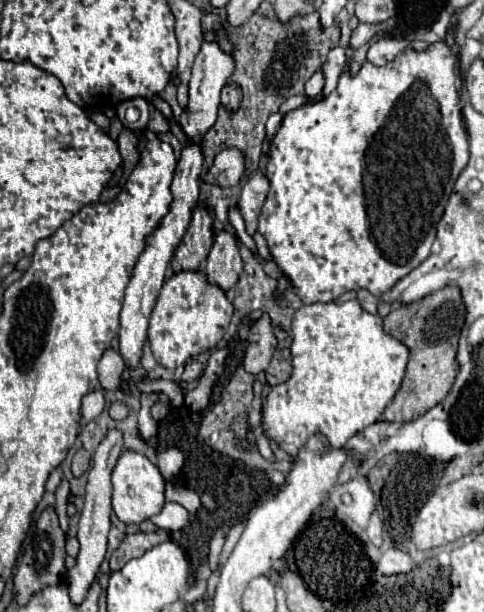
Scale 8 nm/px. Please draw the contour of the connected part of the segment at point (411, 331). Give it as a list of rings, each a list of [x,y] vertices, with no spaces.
[[[446,286],[412,304],[402,304],[384,318],[384,330],[410,348],[410,362],[398,394],[394,396],[392,404],[384,410],[380,420],[388,422],[412,420],[446,398],[458,374],[456,352],[464,318],[466,318],[466,306],[462,302],[462,292],[456,286]]]

